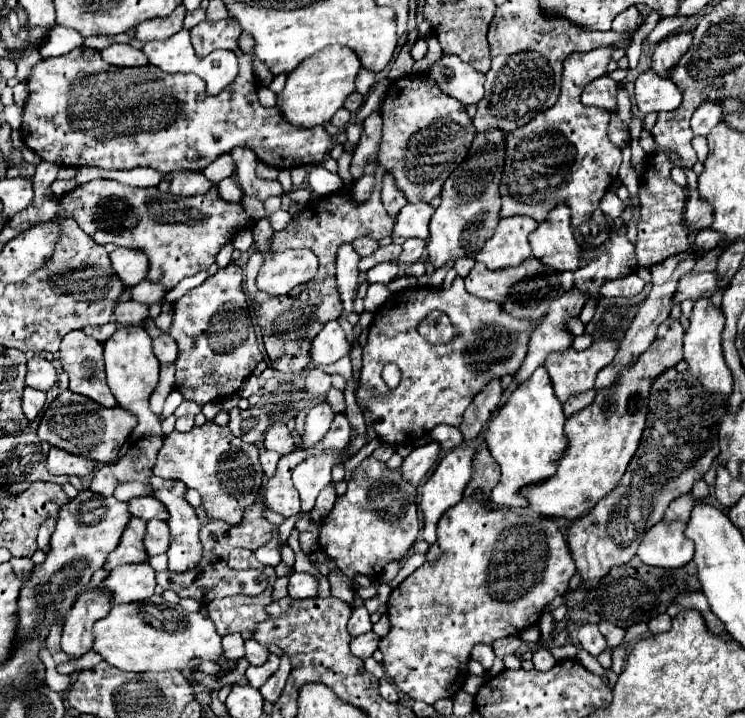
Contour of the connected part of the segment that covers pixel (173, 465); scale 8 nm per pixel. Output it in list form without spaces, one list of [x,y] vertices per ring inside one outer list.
[[[211,421],[203,427],[195,425],[187,433],[173,431],[165,435],[153,473],[163,479],[183,481],[189,489],[197,489],[209,519],[221,519],[231,525],[239,523],[243,509],[255,503],[263,477],[257,445],[243,443],[231,435],[227,427],[219,427]]]

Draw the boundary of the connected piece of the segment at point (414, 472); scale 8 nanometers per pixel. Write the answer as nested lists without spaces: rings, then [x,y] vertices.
[[[435,441],[413,449],[409,453],[409,457],[403,459],[403,465],[401,465],[403,479],[407,483],[411,483],[413,487],[417,487],[423,481],[423,477],[427,475],[427,471],[435,465],[437,455],[439,455],[439,443],[435,443]]]

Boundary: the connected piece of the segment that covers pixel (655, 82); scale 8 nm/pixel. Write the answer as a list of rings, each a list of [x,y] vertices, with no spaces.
[[[649,69],[635,79],[635,101],[645,115],[651,111],[673,111],[681,105],[681,89],[671,79],[659,79]]]

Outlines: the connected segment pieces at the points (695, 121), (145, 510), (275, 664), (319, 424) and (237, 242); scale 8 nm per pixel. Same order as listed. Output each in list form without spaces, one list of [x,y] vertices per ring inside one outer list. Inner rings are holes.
[[[707,101],[707,103],[703,103],[703,107],[699,105],[699,107],[695,109],[693,117],[691,117],[691,129],[693,129],[693,133],[707,137],[707,135],[711,133],[711,129],[719,125],[721,115],[723,115],[723,113],[719,111],[719,105],[717,105],[717,103]]]
[[[135,497],[129,501],[129,511],[135,517],[141,517],[145,521],[149,519],[167,519],[167,511],[163,511],[163,505],[155,497]]]
[[[269,655],[265,665],[261,665],[261,667],[249,667],[245,675],[247,675],[249,683],[259,689],[277,669],[279,669],[279,657],[277,655]]]
[[[321,403],[321,405],[313,407],[305,419],[305,433],[299,437],[301,443],[297,445],[297,449],[311,449],[317,443],[321,443],[329,431],[333,417],[335,417],[335,413],[329,407],[329,403]]]
[[[241,231],[241,233],[237,233],[235,239],[233,239],[233,245],[235,245],[235,249],[239,249],[239,251],[247,251],[247,249],[251,247],[251,243],[253,243],[253,235],[251,235],[249,231]]]

